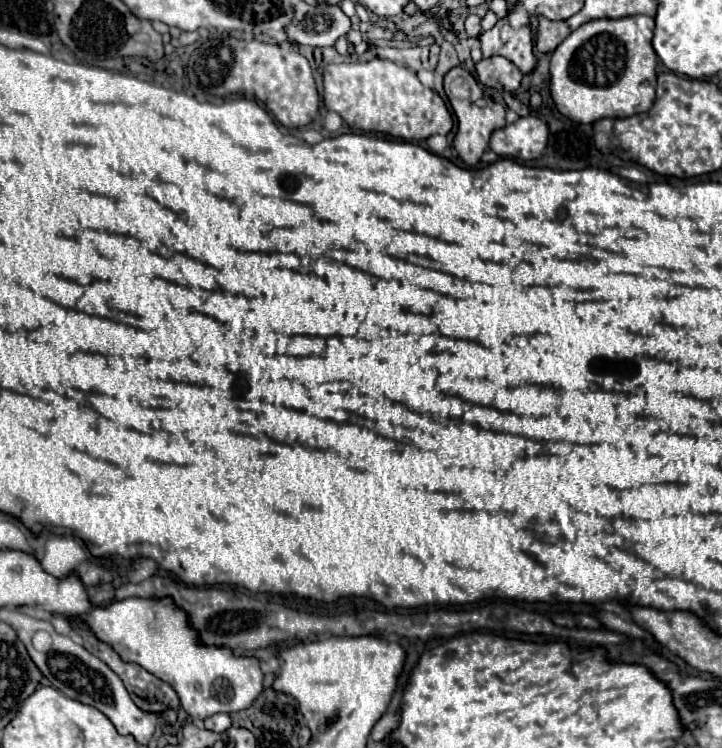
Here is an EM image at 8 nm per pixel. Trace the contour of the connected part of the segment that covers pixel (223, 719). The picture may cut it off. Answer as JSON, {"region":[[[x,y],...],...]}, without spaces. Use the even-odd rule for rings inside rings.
{"region":[[[214,714],[204,720],[204,728],[212,730],[212,732],[226,732],[230,726],[232,726],[230,714]]]}

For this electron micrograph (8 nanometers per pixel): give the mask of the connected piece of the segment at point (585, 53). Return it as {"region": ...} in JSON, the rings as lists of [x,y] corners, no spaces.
{"region":[[[638,14],[620,20],[592,20],[574,30],[550,58],[550,92],[558,110],[580,124],[648,112],[654,102],[658,64],[652,48],[652,28],[654,18]]]}

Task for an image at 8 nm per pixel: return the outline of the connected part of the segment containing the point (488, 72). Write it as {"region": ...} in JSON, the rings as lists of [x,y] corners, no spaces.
{"region":[[[502,56],[482,58],[480,62],[476,62],[476,74],[484,86],[508,92],[516,90],[522,80],[522,72]]]}

